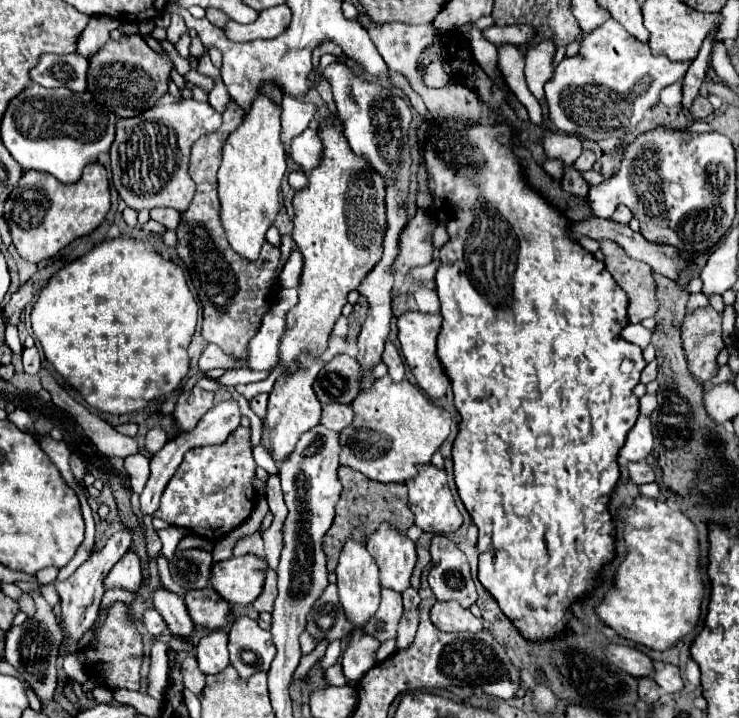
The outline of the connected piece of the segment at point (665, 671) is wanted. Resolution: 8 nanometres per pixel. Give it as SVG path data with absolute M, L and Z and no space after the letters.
M656 662L656 666L654 666L654 680L664 692L678 692L678 690L684 688L682 676L680 676L680 668L672 666L672 664Z

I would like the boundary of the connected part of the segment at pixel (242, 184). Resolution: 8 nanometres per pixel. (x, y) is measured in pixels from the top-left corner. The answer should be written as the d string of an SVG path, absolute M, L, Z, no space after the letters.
M264 94L256 98L244 122L224 144L222 166L218 170L220 222L230 248L242 258L254 262L266 242L266 232L280 210L278 190L286 172L286 152L280 144L280 108Z

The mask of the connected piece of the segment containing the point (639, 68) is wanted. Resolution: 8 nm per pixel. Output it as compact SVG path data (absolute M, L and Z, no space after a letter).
M612 18L602 26L592 30L580 44L580 52L574 58L564 58L556 68L552 78L546 82L546 100L550 122L566 134L578 134L586 140L604 140L610 136L628 134L644 116L644 112L658 102L662 88L684 78L690 62L670 62L664 54L654 54L648 44L634 42L626 36L626 30L618 26Z

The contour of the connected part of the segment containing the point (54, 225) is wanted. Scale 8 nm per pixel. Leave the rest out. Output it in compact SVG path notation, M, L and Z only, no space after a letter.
M102 164L86 166L78 184L62 186L56 178L48 174L30 170L22 176L18 190L10 194L4 204L4 220L10 226L12 244L18 254L28 262L40 262L58 254L72 240L90 234L98 228L110 210L108 192L108 172Z

